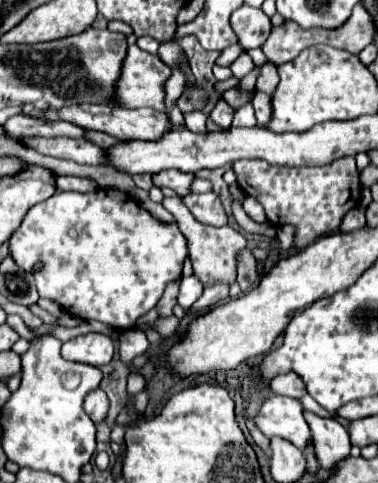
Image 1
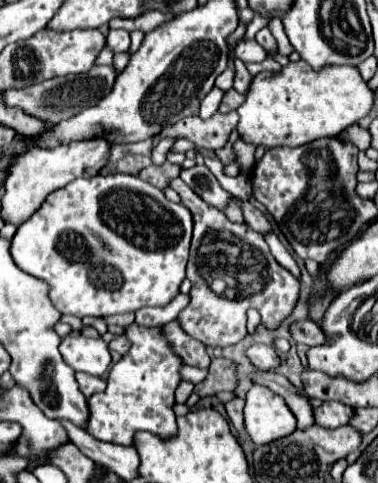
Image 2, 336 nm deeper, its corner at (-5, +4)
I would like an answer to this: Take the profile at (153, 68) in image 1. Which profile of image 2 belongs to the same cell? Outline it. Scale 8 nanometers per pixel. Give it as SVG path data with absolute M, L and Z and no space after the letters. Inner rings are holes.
M93 66L87 74L77 74L77 76L69 74L61 78L51 78L23 90L7 90L3 92L3 96L7 106L19 106L21 110L27 110L27 114L43 118L51 126L79 114L89 106L95 106L103 96L111 92L115 76L117 76L117 70L113 66Z

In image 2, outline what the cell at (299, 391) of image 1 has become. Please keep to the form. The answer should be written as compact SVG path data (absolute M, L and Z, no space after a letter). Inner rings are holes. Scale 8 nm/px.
M255 344L247 350L247 356L251 358L251 362L259 368L259 370L277 370L281 366L281 358L277 356L273 346L265 346L265 344Z

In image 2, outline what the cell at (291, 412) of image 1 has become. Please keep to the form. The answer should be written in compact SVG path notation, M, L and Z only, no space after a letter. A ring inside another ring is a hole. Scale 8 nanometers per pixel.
M255 384L245 398L245 430L253 444L269 444L297 430L295 416L279 394Z

